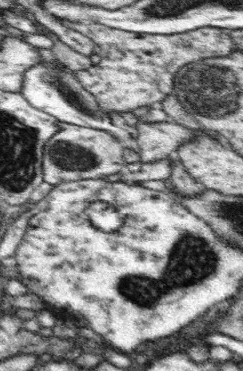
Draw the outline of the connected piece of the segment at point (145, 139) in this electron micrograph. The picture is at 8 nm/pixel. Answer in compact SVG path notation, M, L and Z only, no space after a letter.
M169 120L168 122L142 122L136 125L141 163L163 161L174 156L181 144L194 137L194 131Z

